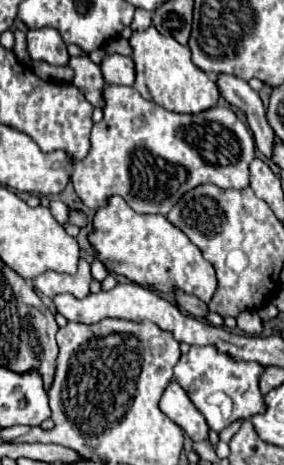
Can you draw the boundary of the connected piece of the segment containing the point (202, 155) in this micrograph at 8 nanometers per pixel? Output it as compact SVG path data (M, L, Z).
M105 85L103 97L103 121L91 129L91 149L85 159L73 167L73 187L79 199L97 209L109 195L121 195L127 205L137 213L161 213L167 215L173 205L193 187L213 183L221 189L243 189L249 185L249 163L255 157L255 143L251 131L237 119L227 107L211 107L201 113L185 115L167 111L147 99L143 99L133 87Z

